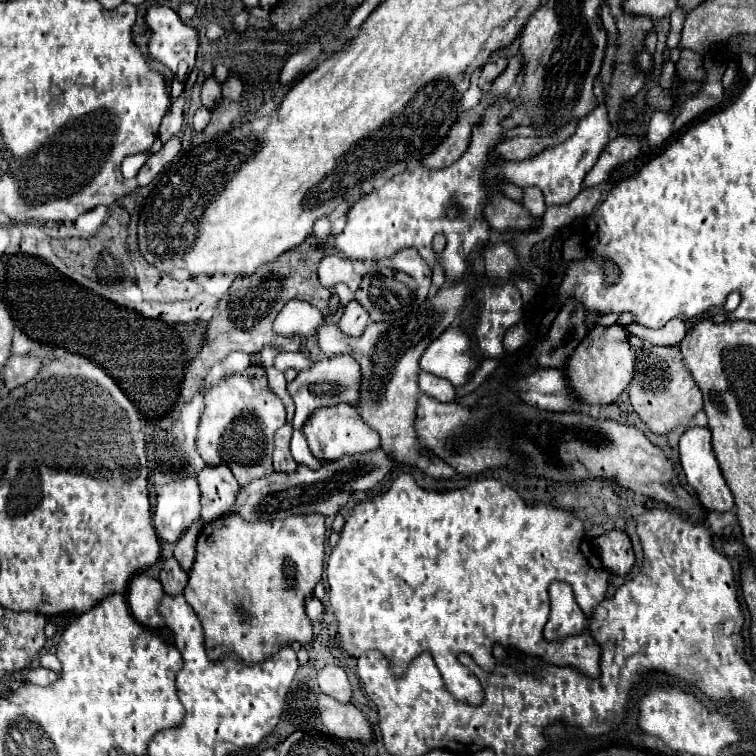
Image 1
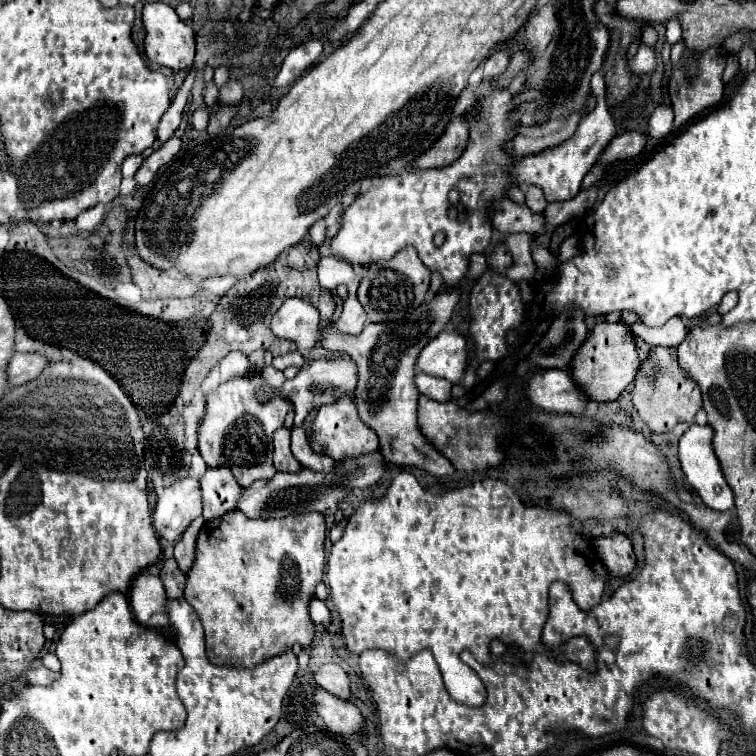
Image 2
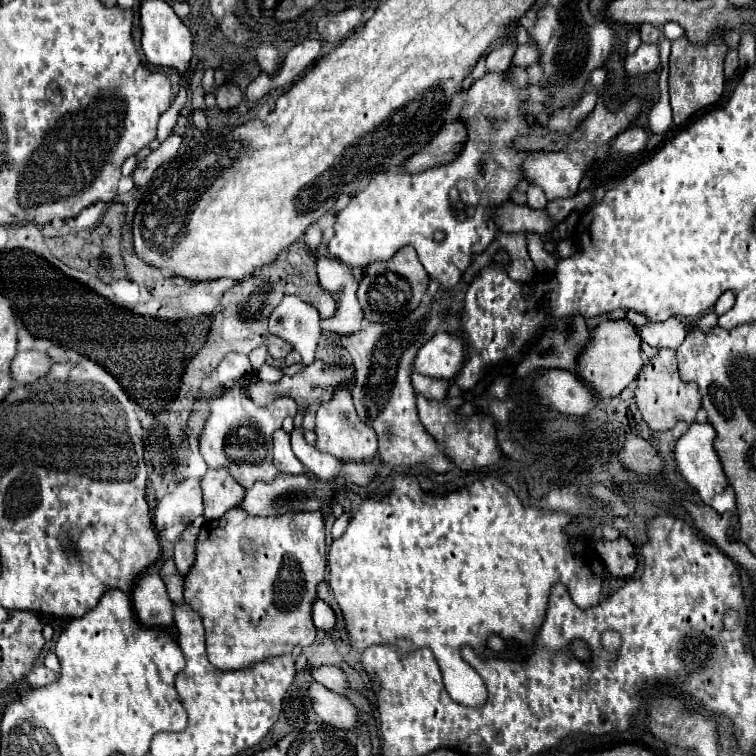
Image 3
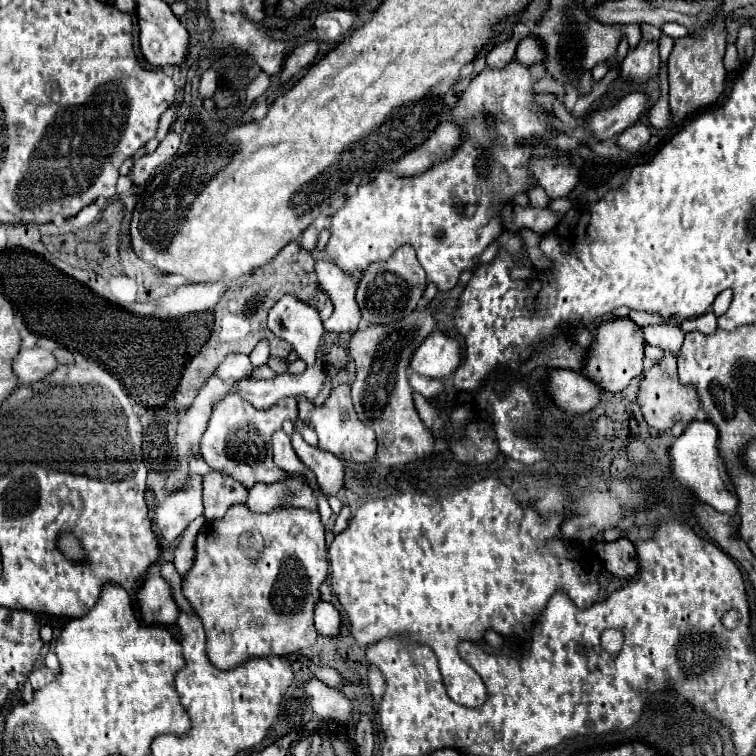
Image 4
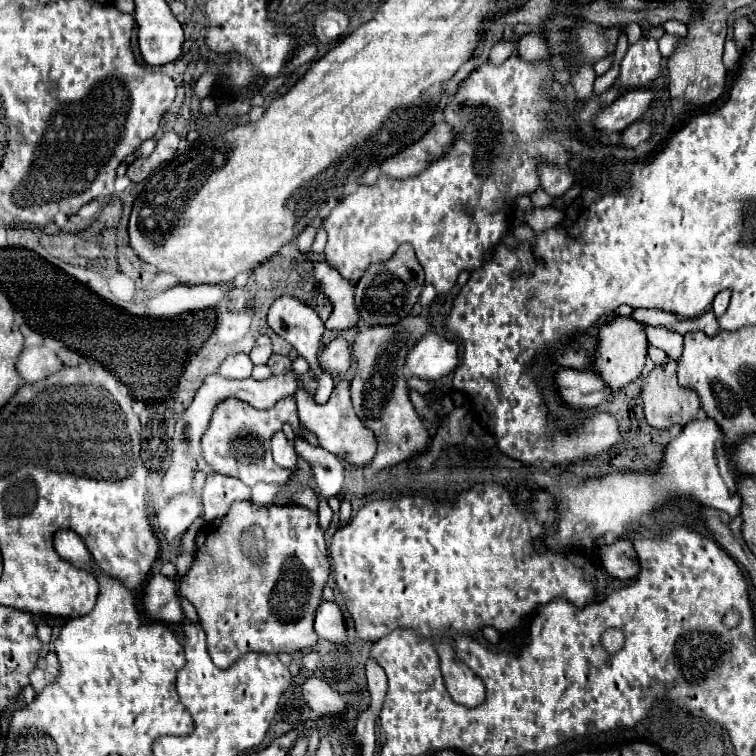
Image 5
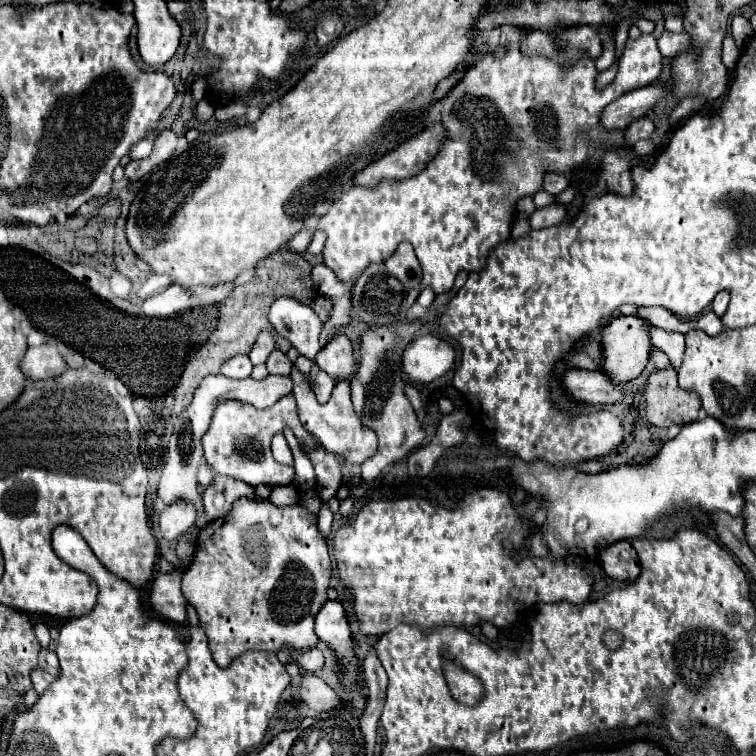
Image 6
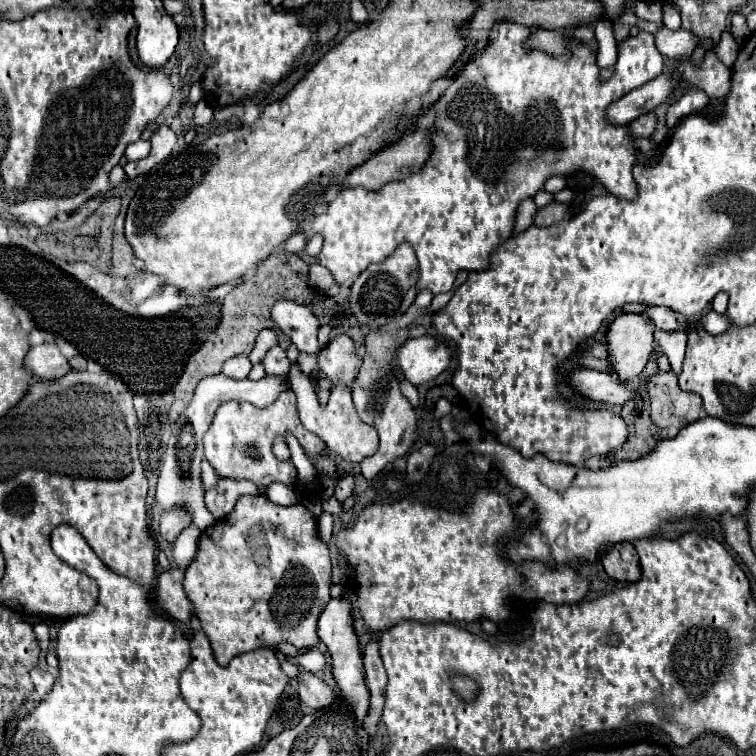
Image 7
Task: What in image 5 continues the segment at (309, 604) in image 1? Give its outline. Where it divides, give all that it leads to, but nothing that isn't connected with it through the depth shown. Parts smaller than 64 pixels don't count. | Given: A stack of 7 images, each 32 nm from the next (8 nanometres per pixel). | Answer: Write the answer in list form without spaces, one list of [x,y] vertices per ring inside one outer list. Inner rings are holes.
[[[322,602],[320,608],[316,610],[316,620],[314,620],[316,634],[334,642],[334,644],[344,644],[346,640],[346,626],[340,608],[334,602]]]

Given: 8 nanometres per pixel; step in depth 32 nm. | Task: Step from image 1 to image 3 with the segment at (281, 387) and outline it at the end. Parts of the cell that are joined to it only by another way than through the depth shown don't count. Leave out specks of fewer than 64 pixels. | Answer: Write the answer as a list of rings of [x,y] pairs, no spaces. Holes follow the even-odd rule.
[[[264,364],[260,370],[256,370],[256,376],[260,380],[264,380],[264,382],[278,382],[282,378],[282,372],[278,368],[274,368],[274,366]]]

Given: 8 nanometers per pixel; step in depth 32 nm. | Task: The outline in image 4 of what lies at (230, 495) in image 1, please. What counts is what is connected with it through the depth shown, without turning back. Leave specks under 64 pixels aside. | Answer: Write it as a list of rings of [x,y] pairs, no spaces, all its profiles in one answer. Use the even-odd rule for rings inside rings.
[[[208,472],[204,476],[204,518],[216,520],[226,514],[232,504],[246,502],[248,490],[226,472]]]

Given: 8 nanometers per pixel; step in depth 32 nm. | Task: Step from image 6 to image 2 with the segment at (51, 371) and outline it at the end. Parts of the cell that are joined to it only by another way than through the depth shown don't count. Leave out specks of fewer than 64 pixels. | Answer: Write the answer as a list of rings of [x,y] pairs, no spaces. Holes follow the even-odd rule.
[[[14,354],[8,362],[6,376],[10,386],[22,386],[30,380],[34,380],[46,366],[46,358],[40,354]]]

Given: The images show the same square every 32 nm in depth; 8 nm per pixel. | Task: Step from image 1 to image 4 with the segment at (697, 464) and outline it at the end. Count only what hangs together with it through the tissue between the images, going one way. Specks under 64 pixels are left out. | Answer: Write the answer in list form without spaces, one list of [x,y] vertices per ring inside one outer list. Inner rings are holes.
[[[692,422],[688,424],[686,432],[674,440],[672,448],[670,448],[670,458],[672,458],[672,472],[674,478],[690,488],[704,504],[712,506],[718,512],[728,512],[728,514],[736,514],[738,508],[738,496],[734,492],[734,486],[730,482],[730,476],[726,472],[726,466],[722,462],[722,458],[716,454],[716,444],[718,444],[718,432],[716,426],[712,422]]]

